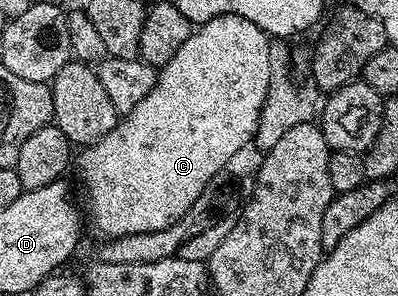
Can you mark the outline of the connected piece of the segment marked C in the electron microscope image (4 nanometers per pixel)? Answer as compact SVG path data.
M227 16L215 17L211 21L198 25L192 31L191 37L183 43L183 51L173 54L167 64L158 69L153 90L137 106L133 106L131 112L126 113L116 124L105 138L101 138L95 144L88 144L78 153L77 168L79 164L79 180L83 183L83 196L87 199L87 208L85 204L85 216L95 227L95 232L100 238L110 238L123 235L141 234L147 231L163 230L169 225L177 222L185 215L186 211L193 206L205 189L206 184L218 172L224 171L226 165L242 150L243 147L250 145L255 138L255 131L258 128L259 116L262 114L262 108L266 102L267 92L270 90L270 48L272 41L268 35L262 32L253 22L246 21L243 17Z

